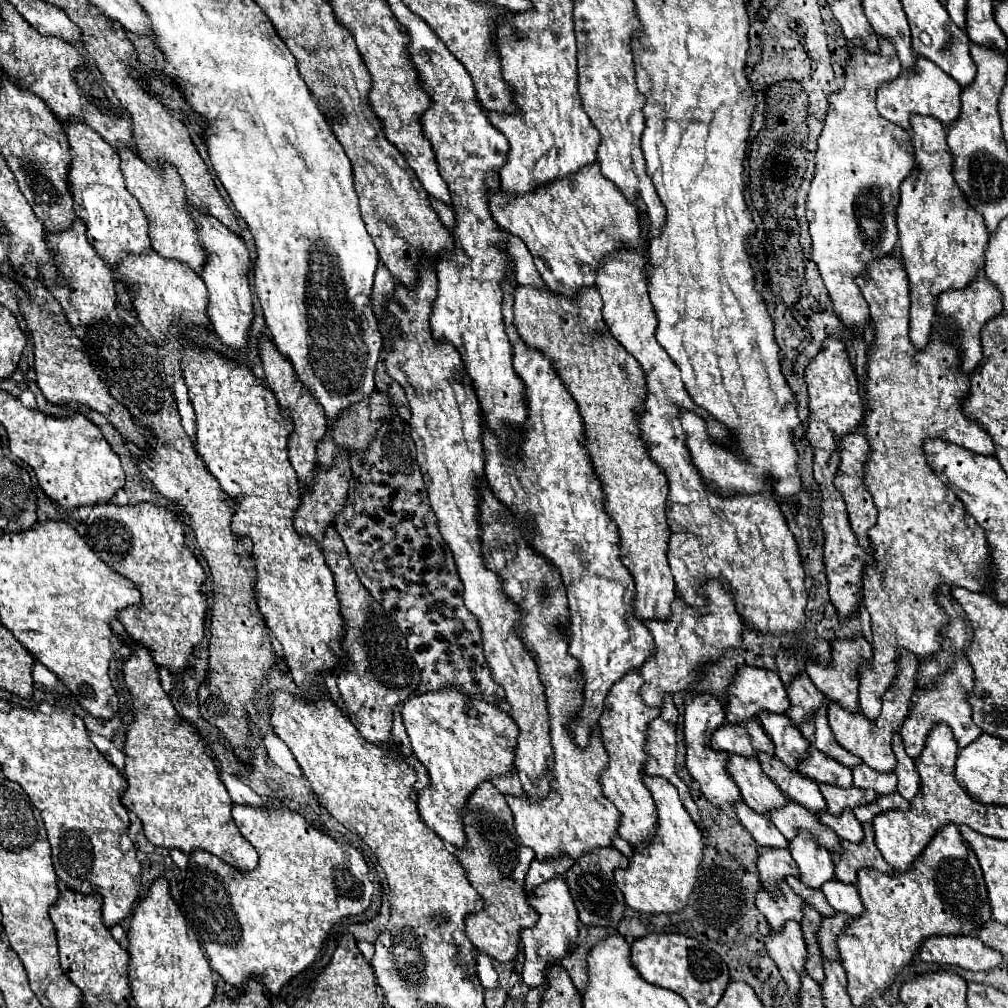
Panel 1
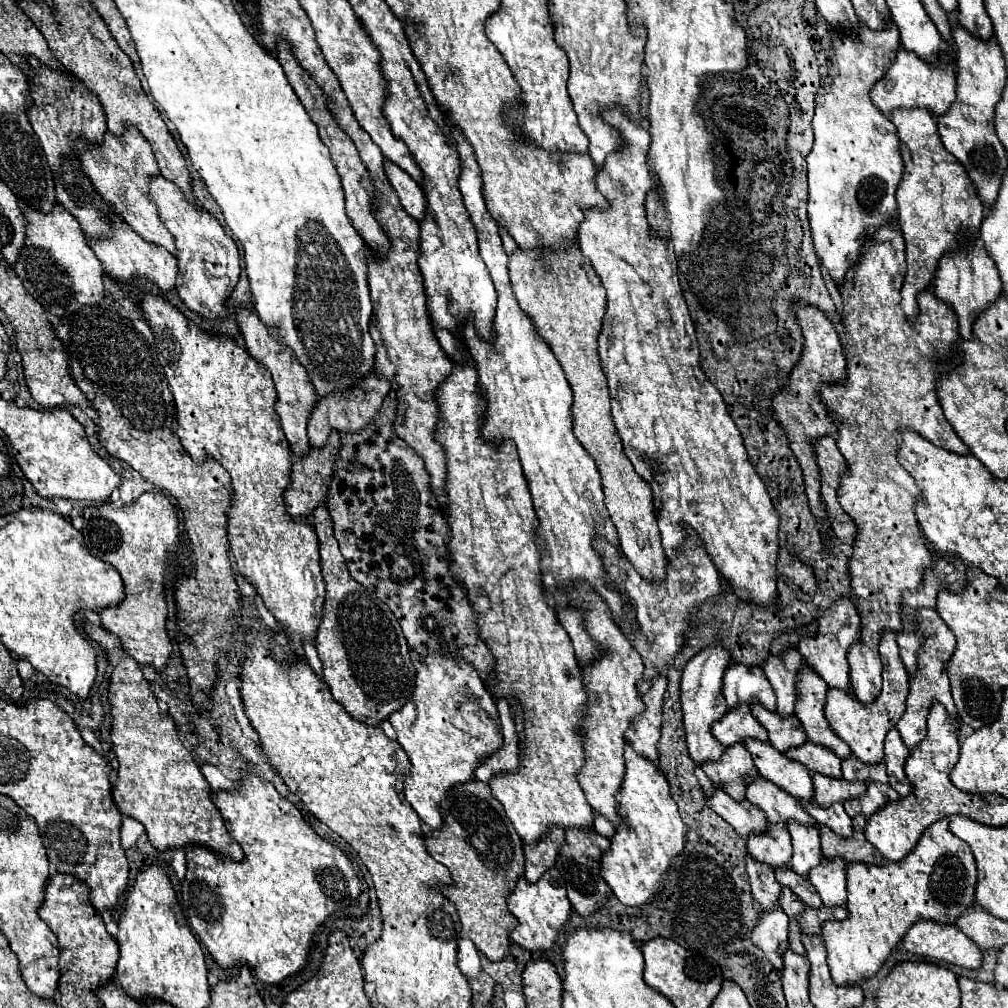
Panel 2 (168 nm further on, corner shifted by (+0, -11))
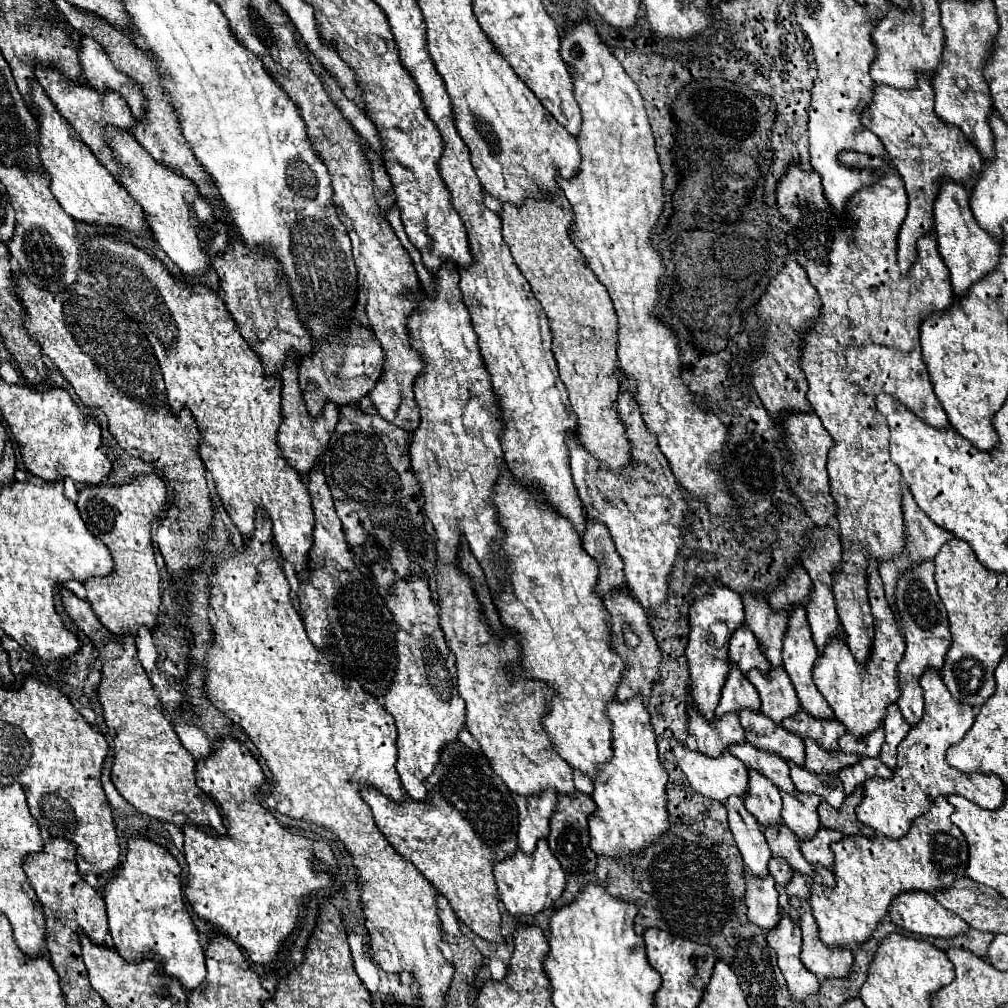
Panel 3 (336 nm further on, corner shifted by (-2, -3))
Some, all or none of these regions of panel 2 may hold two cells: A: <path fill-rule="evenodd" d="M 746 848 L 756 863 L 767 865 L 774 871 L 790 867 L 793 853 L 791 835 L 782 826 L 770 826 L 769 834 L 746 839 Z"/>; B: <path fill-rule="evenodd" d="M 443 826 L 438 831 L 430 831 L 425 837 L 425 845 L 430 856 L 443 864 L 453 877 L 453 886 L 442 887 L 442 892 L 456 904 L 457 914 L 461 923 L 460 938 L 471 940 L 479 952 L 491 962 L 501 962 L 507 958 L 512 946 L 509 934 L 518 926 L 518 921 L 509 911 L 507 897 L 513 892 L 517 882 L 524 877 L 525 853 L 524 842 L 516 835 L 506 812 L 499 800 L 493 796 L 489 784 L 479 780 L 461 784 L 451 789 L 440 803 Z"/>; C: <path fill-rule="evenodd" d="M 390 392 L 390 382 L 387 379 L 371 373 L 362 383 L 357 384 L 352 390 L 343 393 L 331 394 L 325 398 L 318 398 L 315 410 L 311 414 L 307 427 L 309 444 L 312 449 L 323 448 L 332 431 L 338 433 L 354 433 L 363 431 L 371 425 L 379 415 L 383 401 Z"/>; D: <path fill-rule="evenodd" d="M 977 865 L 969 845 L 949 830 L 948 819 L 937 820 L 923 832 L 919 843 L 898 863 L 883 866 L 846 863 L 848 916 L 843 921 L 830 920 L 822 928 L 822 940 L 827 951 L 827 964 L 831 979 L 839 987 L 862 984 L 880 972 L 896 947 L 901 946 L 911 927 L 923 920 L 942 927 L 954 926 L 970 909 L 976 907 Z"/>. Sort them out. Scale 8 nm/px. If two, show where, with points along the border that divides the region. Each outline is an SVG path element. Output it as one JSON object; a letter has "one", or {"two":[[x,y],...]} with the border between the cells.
{"A":"one","B":"one","C":"one","D":"one"}

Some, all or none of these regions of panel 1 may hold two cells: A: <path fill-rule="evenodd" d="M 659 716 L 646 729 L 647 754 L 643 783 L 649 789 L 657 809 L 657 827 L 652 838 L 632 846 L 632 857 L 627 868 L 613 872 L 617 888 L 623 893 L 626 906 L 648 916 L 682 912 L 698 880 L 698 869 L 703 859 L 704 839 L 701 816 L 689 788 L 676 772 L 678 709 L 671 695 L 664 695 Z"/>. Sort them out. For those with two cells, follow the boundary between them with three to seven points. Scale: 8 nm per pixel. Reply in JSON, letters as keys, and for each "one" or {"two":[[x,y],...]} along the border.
{"A":{"two":[[644,774],[666,778],[676,788],[682,805],[700,829]]}}

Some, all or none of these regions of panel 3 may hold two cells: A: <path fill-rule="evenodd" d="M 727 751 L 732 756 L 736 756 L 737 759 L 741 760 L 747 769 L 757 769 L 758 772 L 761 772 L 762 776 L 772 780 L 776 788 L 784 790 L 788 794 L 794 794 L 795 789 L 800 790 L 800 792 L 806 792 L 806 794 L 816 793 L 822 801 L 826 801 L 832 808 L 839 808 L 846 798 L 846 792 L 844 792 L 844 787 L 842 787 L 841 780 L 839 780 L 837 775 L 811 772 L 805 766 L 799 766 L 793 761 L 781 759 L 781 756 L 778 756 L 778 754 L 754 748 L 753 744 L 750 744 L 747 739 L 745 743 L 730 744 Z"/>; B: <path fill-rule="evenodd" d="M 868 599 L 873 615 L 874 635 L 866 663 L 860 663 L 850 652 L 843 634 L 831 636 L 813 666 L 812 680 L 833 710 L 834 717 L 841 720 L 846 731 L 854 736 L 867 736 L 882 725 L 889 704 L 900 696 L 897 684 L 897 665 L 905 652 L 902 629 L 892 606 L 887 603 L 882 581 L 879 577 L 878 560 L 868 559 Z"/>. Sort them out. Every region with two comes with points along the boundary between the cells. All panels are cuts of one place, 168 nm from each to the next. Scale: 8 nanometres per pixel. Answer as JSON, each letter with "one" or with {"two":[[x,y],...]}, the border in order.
{"A":{"two":[[787,761],[790,779],[795,788]]},"B":"one"}

